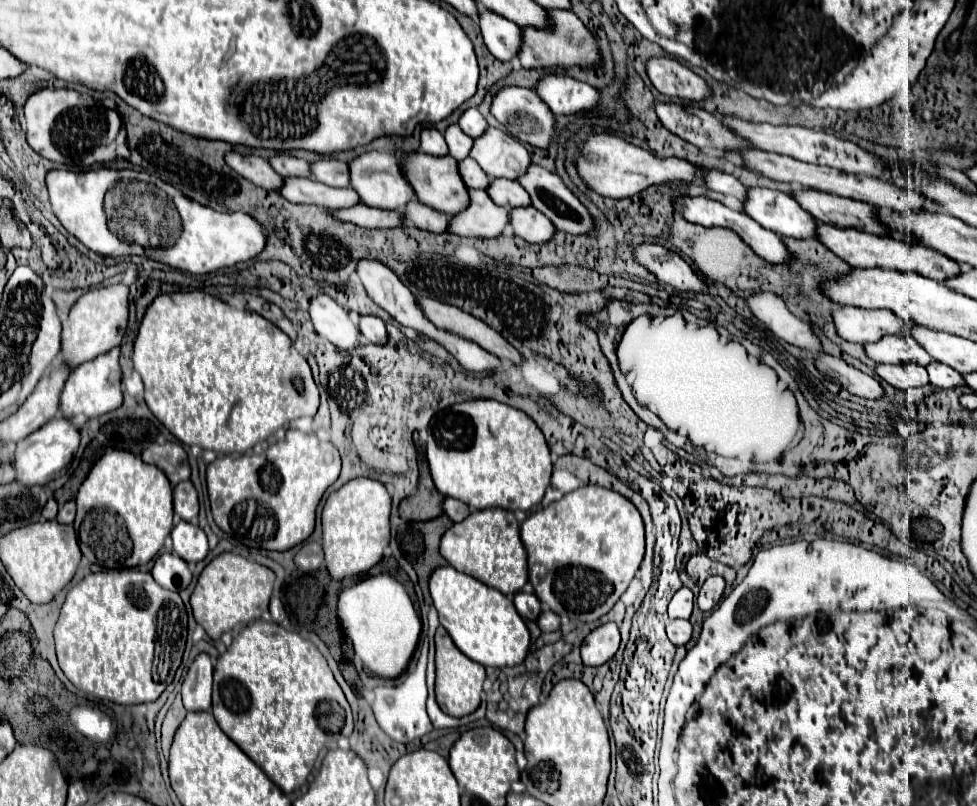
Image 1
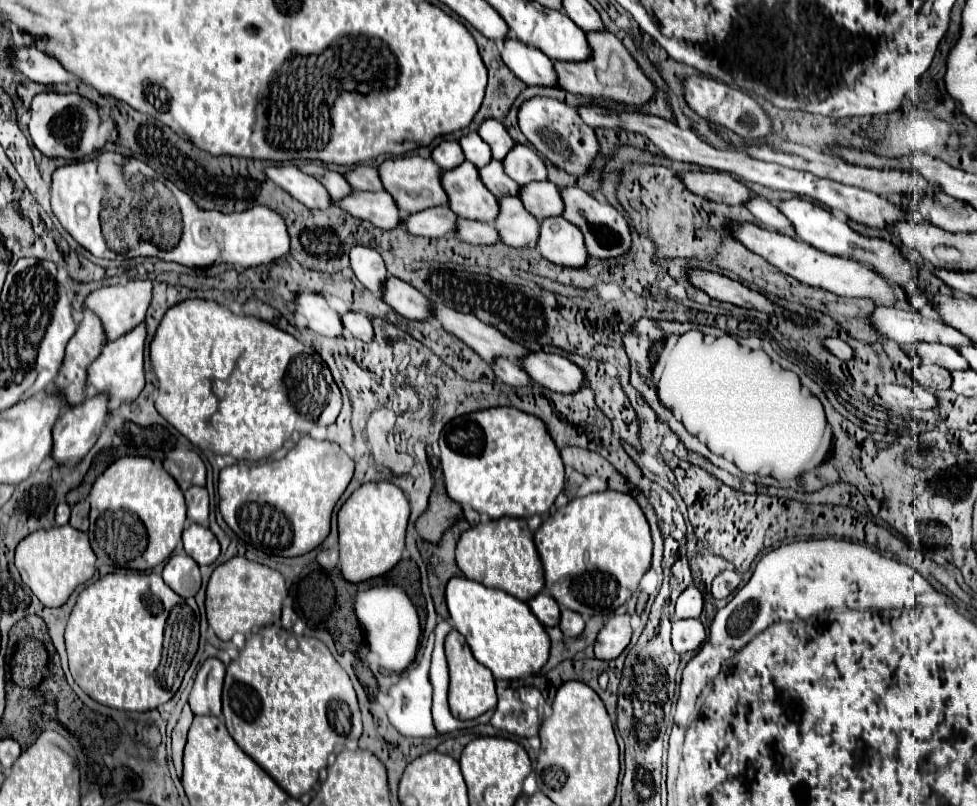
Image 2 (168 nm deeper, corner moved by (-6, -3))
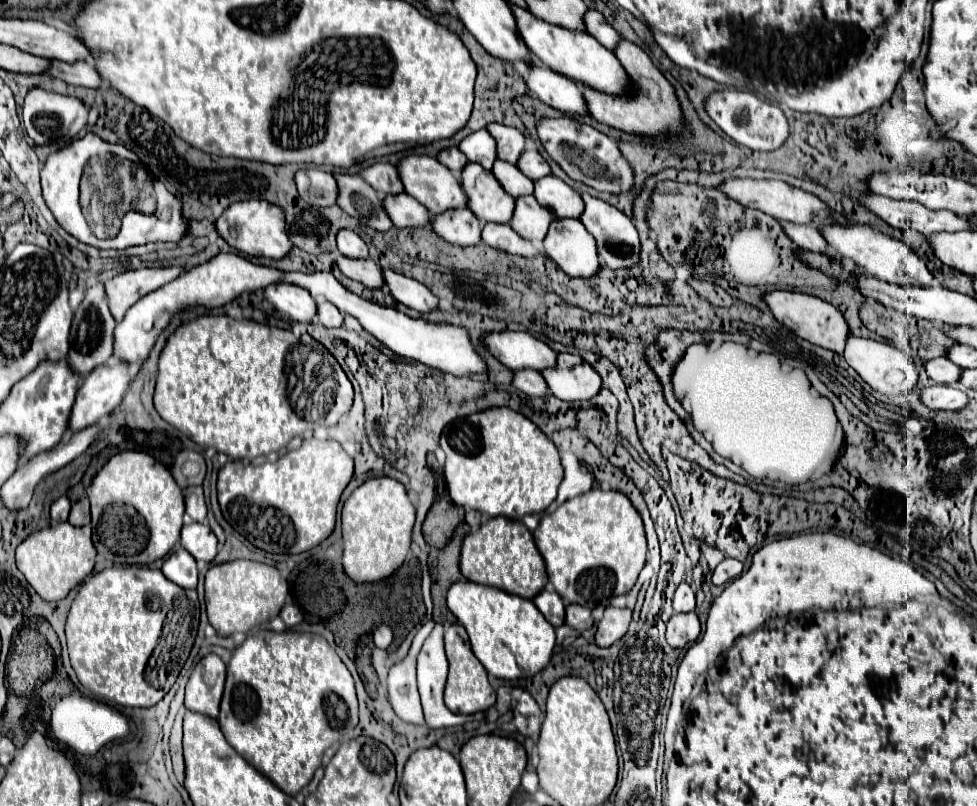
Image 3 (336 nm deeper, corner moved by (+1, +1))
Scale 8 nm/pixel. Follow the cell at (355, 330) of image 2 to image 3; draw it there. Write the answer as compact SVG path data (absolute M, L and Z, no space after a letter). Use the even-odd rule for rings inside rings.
M318 303L316 315L324 327L340 327L342 325L342 313L332 303Z

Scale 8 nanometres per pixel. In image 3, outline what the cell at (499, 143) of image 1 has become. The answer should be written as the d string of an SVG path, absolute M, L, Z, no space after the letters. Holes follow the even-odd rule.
M536 149L524 151L522 157L520 157L520 161L518 161L518 167L520 167L520 171L524 171L534 181L536 179L542 179L542 177L546 177L546 175L552 173L548 161Z

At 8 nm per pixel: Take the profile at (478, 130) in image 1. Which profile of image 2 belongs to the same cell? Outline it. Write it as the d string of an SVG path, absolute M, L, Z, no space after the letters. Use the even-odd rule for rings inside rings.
M485 119L479 129L477 129L479 137L491 147L491 153L495 159L503 159L507 155L507 151L513 147L513 139L509 137L509 133L505 131L503 123L497 119Z

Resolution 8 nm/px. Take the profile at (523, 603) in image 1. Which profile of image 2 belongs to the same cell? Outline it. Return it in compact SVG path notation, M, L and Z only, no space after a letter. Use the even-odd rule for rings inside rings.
M539 593L533 599L529 599L529 607L533 611L533 615L545 625L545 627L553 627L559 623L559 605L555 603L555 599L547 593Z

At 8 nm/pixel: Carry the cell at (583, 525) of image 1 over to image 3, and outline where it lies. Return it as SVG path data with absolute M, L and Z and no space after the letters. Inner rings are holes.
M590 489L568 499L554 513L540 519L534 539L556 593L568 603L580 603L590 609L608 605L612 597L628 593L646 561L642 517L626 495L616 491Z

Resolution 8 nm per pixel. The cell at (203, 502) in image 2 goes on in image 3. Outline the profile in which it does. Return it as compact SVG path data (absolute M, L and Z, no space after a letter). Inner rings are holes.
M188 487L188 489L184 489L184 499L186 499L186 513L194 521L204 521L208 509L206 509L202 487Z

